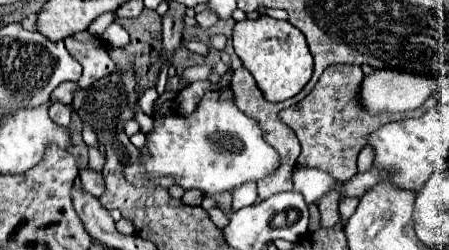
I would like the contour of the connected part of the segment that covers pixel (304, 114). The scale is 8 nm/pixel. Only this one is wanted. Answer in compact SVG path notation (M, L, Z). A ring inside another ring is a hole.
M333 64L329 66L315 88L295 106L283 110L281 120L291 126L301 142L299 164L313 166L329 172L337 180L349 180L357 172L357 156L361 148L367 144L367 136L375 132L379 126L401 120L401 114L379 114L371 116L357 104L357 90L363 80L361 66L353 64Z

